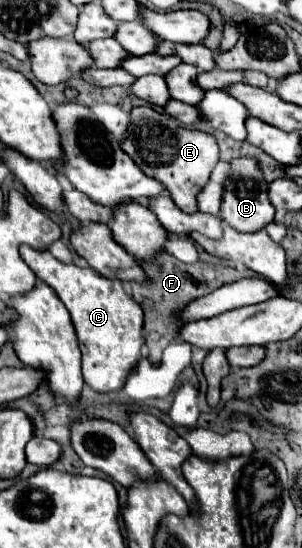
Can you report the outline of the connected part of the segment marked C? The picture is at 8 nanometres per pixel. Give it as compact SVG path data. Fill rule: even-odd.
M29 246L19 248L25 264L35 272L39 280L49 284L59 300L71 314L73 326L77 330L81 354L83 354L83 378L89 388L97 392L117 392L125 386L127 376L135 370L141 360L143 338L143 310L129 298L123 284L117 280L107 280L91 268L79 268L75 264L63 264L51 256L49 250L37 252Z

